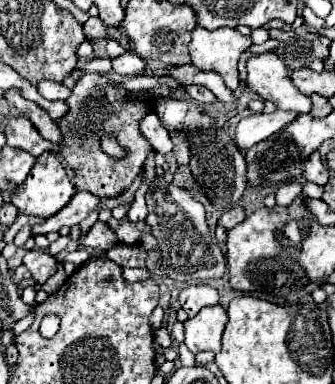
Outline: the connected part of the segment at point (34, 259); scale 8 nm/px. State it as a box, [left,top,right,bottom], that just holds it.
[23,248,57,284]

